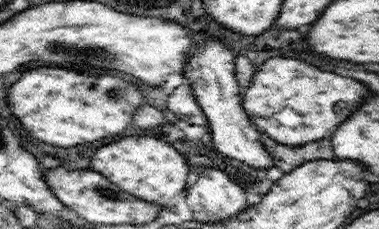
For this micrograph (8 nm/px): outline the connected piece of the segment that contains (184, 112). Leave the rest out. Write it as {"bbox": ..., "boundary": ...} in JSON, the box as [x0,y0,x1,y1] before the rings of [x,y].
{"bbox":[165,83,209,131],"boundary":[[[189,83],[182,84],[175,88],[171,95],[167,97],[165,106],[174,115],[191,125],[197,125],[202,130],[209,131],[207,116],[203,113],[201,106],[197,103],[195,94]]]}

